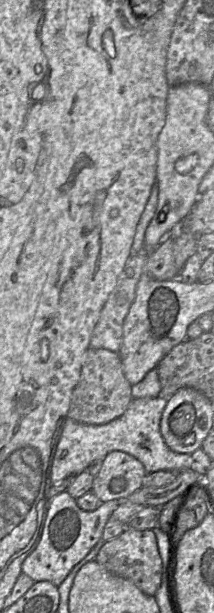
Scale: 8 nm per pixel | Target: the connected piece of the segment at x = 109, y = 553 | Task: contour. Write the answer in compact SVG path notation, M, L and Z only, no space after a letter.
M127 527L119 536L106 541L95 559L108 572L133 582L143 593L155 596L162 579L162 559L152 530Z

